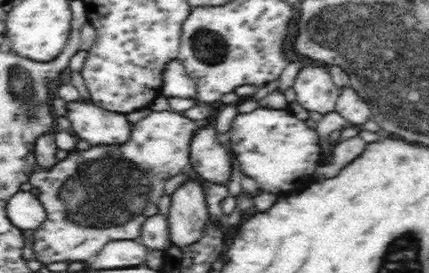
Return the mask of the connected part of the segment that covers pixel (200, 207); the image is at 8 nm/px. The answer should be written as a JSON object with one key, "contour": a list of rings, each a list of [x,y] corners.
{"contour":[[[187,179],[170,196],[169,232],[173,242],[195,242],[209,219],[204,184]]]}

